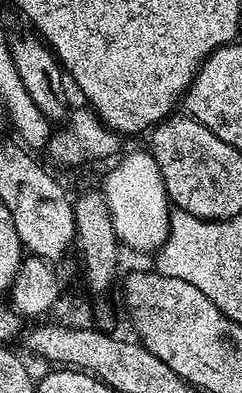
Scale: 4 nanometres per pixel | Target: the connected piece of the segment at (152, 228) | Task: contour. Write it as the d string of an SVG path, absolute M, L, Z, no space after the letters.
M142 149L124 156L103 177L100 192L106 199L114 236L123 248L154 253L164 245L170 232L170 211L162 174L149 150Z

